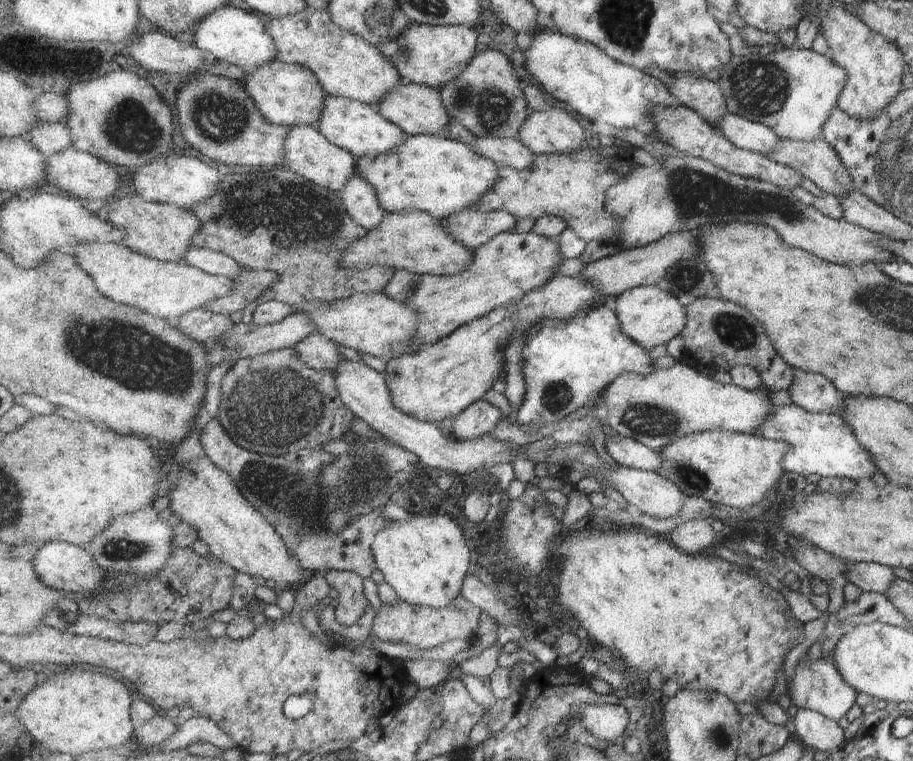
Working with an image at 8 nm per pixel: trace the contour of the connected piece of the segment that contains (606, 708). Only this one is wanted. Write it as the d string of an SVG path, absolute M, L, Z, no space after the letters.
M619 705L583 706L580 714L585 728L608 742L619 740L630 720L627 710Z

